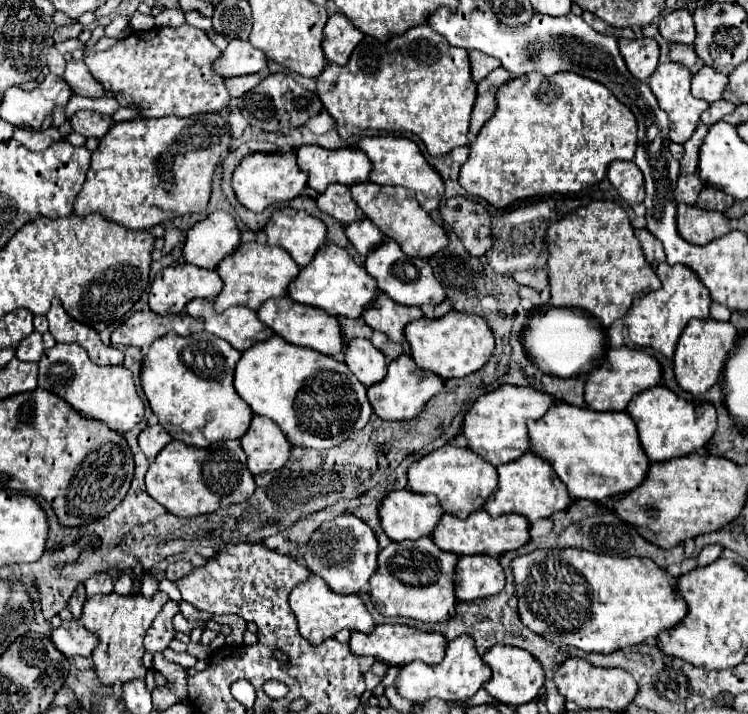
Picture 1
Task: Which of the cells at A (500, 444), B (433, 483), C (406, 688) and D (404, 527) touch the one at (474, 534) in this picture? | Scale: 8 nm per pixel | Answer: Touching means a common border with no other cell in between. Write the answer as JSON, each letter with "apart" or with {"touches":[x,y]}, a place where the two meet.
{"A":"apart","B":{"touches":[461,517]},"C":"apart","D":{"touches":[436,524]}}

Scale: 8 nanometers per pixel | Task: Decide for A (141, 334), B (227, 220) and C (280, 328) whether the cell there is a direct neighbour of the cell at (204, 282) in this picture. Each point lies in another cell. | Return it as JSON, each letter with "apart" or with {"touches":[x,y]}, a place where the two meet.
{"A":{"touches":[165,314]},"B":{"touches":[198,265]},"C":"apart"}

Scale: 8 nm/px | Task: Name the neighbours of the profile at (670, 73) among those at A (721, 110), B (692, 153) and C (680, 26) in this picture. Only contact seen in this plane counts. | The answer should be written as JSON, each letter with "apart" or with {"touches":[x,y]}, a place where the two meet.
{"A":{"touches":[702,112]},"B":{"touches":[692,134]},"C":"apart"}

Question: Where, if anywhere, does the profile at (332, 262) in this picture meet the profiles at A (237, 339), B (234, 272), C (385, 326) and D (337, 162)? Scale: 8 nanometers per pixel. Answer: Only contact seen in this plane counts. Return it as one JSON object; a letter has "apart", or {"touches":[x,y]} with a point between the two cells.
{"A":"apart","B":{"touches":[293,281]},"C":{"touches":[370,304]},"D":"apart"}

